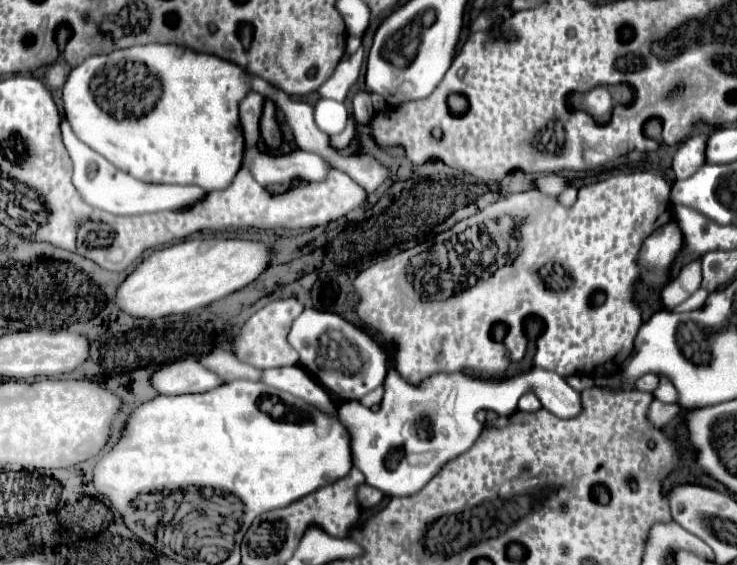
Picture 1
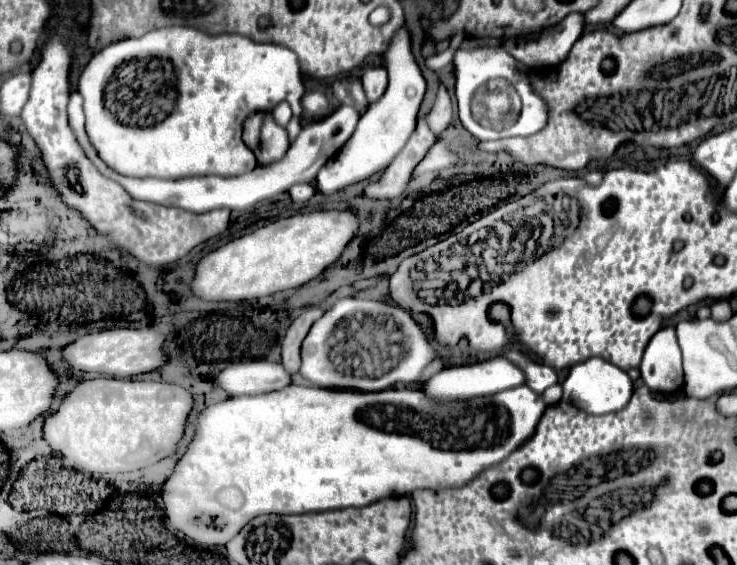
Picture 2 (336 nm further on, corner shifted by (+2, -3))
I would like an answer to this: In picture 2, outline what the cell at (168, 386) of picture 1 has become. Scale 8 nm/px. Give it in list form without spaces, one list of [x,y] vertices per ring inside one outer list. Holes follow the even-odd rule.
[[[244,360],[232,362],[216,376],[216,384],[222,386],[230,396],[240,394],[266,394],[280,390],[290,384],[290,374],[282,364],[272,364],[266,360]]]

